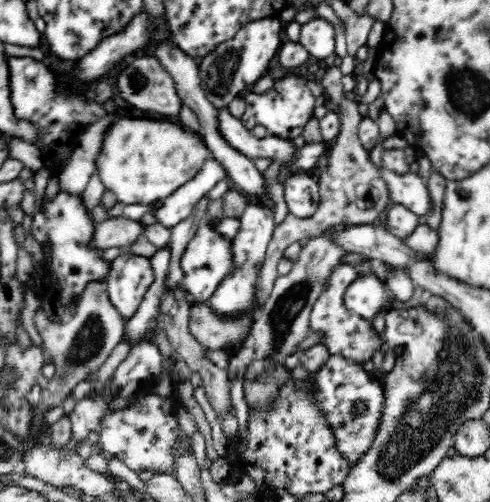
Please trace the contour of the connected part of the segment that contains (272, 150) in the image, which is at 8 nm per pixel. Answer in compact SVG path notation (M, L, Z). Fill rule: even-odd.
M221 108L219 111L220 129L224 139L236 150L251 160L257 158L274 158L282 166L293 165L298 150L293 140L280 139L280 136L265 134L260 138L253 135L240 118L232 116L228 108Z

